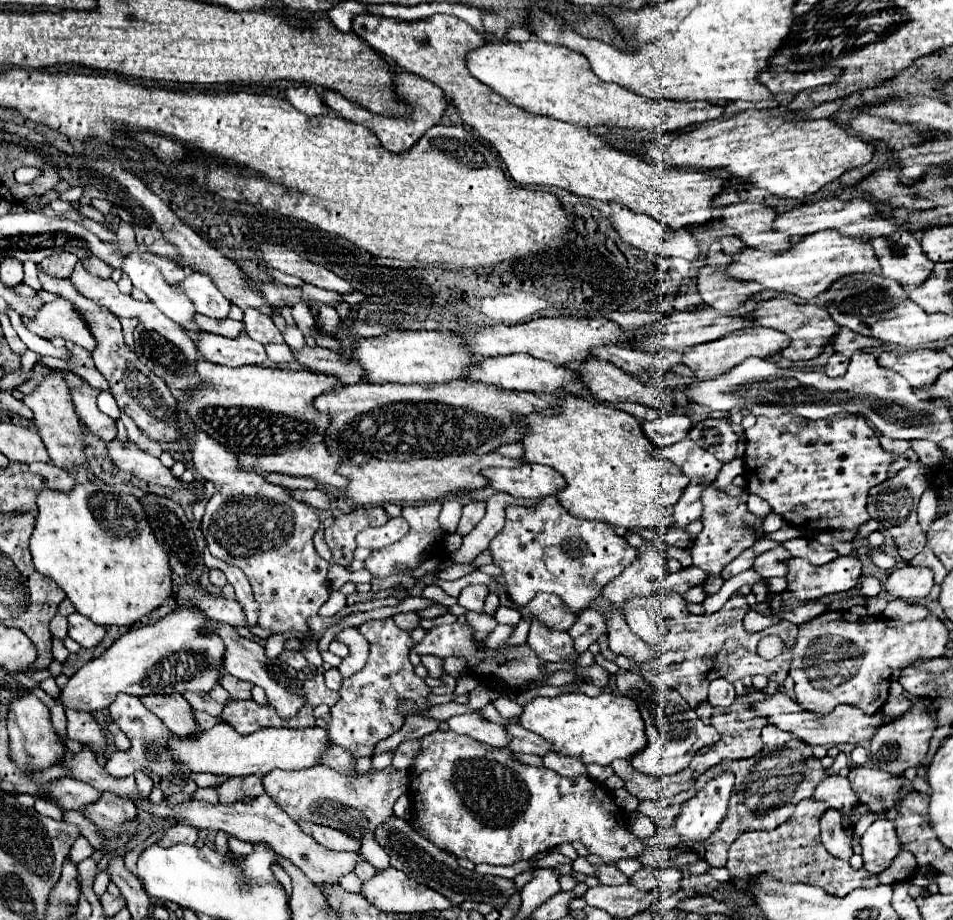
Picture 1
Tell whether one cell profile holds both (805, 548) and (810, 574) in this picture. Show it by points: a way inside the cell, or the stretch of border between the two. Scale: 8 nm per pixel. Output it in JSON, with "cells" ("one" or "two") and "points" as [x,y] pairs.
{"cells":"two","points":[[792,557],[806,559],[807,561],[809,561],[809,563],[821,566],[830,563],[831,561],[834,561],[839,556]]}

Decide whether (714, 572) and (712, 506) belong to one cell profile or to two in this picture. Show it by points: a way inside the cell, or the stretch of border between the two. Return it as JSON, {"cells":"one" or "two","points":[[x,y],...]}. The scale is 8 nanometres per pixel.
{"cells":"one","points":[[718,556],[712,515]]}

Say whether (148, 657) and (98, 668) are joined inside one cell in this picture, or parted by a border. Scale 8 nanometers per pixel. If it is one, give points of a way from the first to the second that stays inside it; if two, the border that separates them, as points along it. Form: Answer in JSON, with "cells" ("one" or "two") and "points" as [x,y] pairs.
{"cells":"one","points":[[125,661]]}

